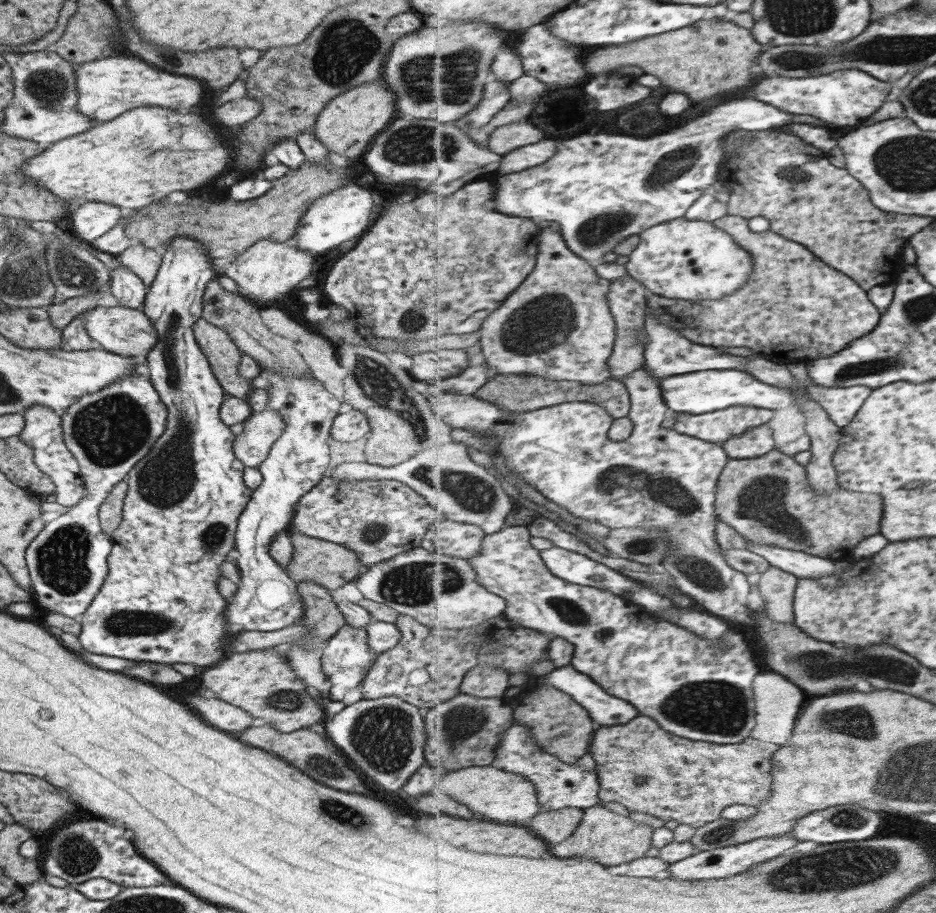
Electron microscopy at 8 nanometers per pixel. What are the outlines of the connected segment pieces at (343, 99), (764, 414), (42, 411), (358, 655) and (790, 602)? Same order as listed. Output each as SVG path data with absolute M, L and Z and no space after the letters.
M379 77L372 81L348 88L345 92L328 100L326 105L318 112L312 128L316 139L324 144L327 152L334 152L339 156L344 156L349 161L355 158L360 159L361 156L359 154L363 155L372 142L372 139L395 118L395 110L395 95L390 91L384 79Z
M733 406L704 415L677 413L673 432L723 444L734 436L764 426L771 418L772 410L754 406Z
M43 405L28 406L22 415L24 416L24 427L18 435L19 439L32 448L33 464L51 479L55 502L67 507L77 504L78 500L82 498L85 488L82 478L78 474L77 462L69 454L69 449L63 442L60 415Z
M344 625L333 636L326 641L325 648L321 654L321 672L325 674L329 682L329 700L341 700L347 690L355 688L365 679L365 673L371 669L373 661L378 656L373 652L366 641L366 630Z
M771 567L762 574L759 592L768 615L778 623L795 623L794 599L799 578L785 569Z

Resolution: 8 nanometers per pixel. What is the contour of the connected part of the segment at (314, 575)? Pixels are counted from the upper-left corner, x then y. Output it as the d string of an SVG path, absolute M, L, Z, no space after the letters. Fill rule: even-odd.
M298 532L289 534L289 537L293 545L293 554L290 561L283 564L282 567L290 576L290 579L293 579L296 583L313 581L331 591L356 578L356 574L360 572L360 569L363 569L357 555L341 544L311 538Z

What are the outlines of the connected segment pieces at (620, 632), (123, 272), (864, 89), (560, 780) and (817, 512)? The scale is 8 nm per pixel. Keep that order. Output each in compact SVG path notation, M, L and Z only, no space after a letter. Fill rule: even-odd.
M528 525L505 526L499 532L484 537L483 548L480 554L469 558L471 564L478 572L478 580L480 583L499 596L505 597L505 600L508 601L509 605L504 614L505 618L511 621L517 621L518 624L522 624L527 628L534 628L548 635L561 637L572 642L576 646L572 666L578 672L591 677L593 681L597 681L597 684L599 684L605 692L611 694L611 696L632 702L640 710L641 714L650 716L665 732L671 732L671 734L677 734L677 736L685 737L689 740L705 741L715 744L741 744L751 738L753 729L757 727L757 703L753 690L753 682L756 680L757 675L761 673L759 672L757 662L755 662L753 652L751 652L749 645L745 644L747 641L743 638L743 634L739 634L739 632L735 632L735 630L728 630L721 638L706 639L705 637L700 637L697 633L691 632L688 628L683 628L669 620L659 619L657 615L648 611L644 606L631 604L625 600L625 598L617 596L615 593L597 587L573 584L569 581L557 578L557 576L553 576L553 574L549 572L549 568L545 566L545 562L543 562L543 558L541 558L540 550L531 546L531 536L532 534Z
M117 264L110 270L108 292L117 298L122 307L141 310L146 286L128 268Z
M841 68L831 74L805 78L762 76L752 85L750 95L787 112L809 114L836 127L852 125L855 128L863 119L875 114L885 104L891 87L890 82L883 82L862 70Z
M515 715L513 727L503 735L502 742L496 748L497 762L501 769L514 772L523 776L528 776L537 787L539 805L544 810L554 811L562 808L591 808L601 803L600 800L600 776L596 769L597 761L589 760L589 755L585 755L580 762L567 764L559 760L551 752L547 752L529 733L529 729L519 725Z
M774 449L773 451L768 452L765 456L760 456L755 459L736 460L729 458L729 463L720 476L717 490L716 512L719 519L740 533L746 541L756 542L757 544L770 544L771 546L778 546L779 548L787 548L789 550L797 550L821 558L834 560L846 560L852 558L853 552L855 551L855 548L857 548L857 544L862 540L875 536L881 532L882 520L884 520L884 498L881 495L877 493L850 491L841 486L832 493L825 493L824 495L819 491L814 491L808 477L806 466L801 466L795 458L792 458L792 456L785 454L779 449Z

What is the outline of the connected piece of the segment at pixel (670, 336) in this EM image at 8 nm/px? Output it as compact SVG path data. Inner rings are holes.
M650 306L645 311L645 326L648 341L646 344L647 369L654 377L665 379L675 375L687 375L689 372L701 372L701 370L744 370L748 364L746 357L734 356L719 348L695 344L692 340L685 338L678 330L673 330L665 325L661 325L655 317Z

